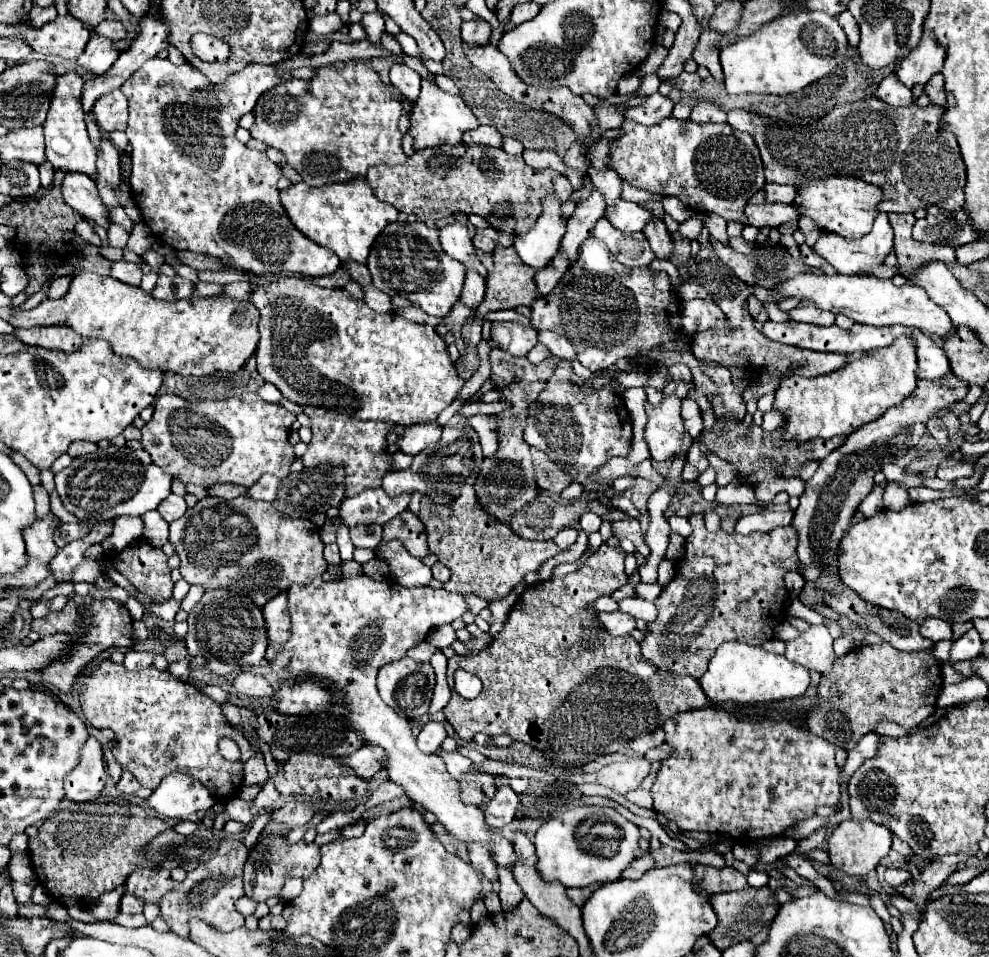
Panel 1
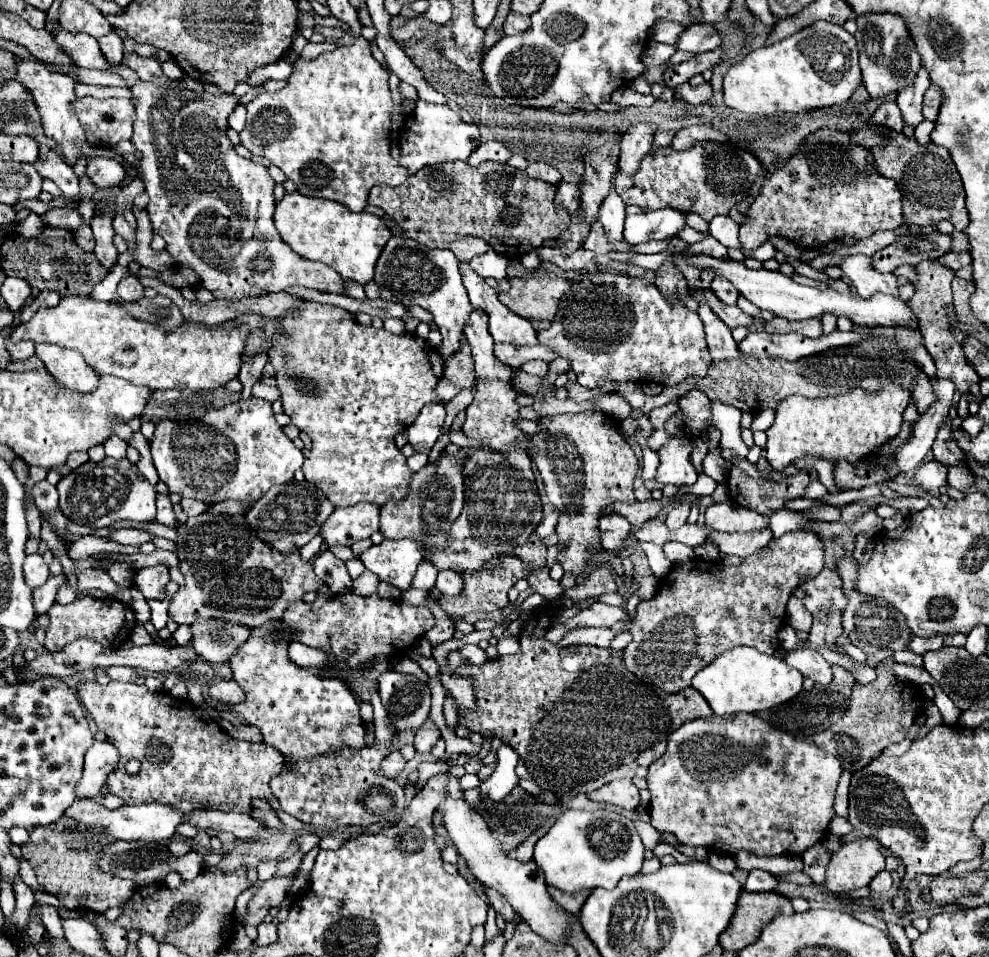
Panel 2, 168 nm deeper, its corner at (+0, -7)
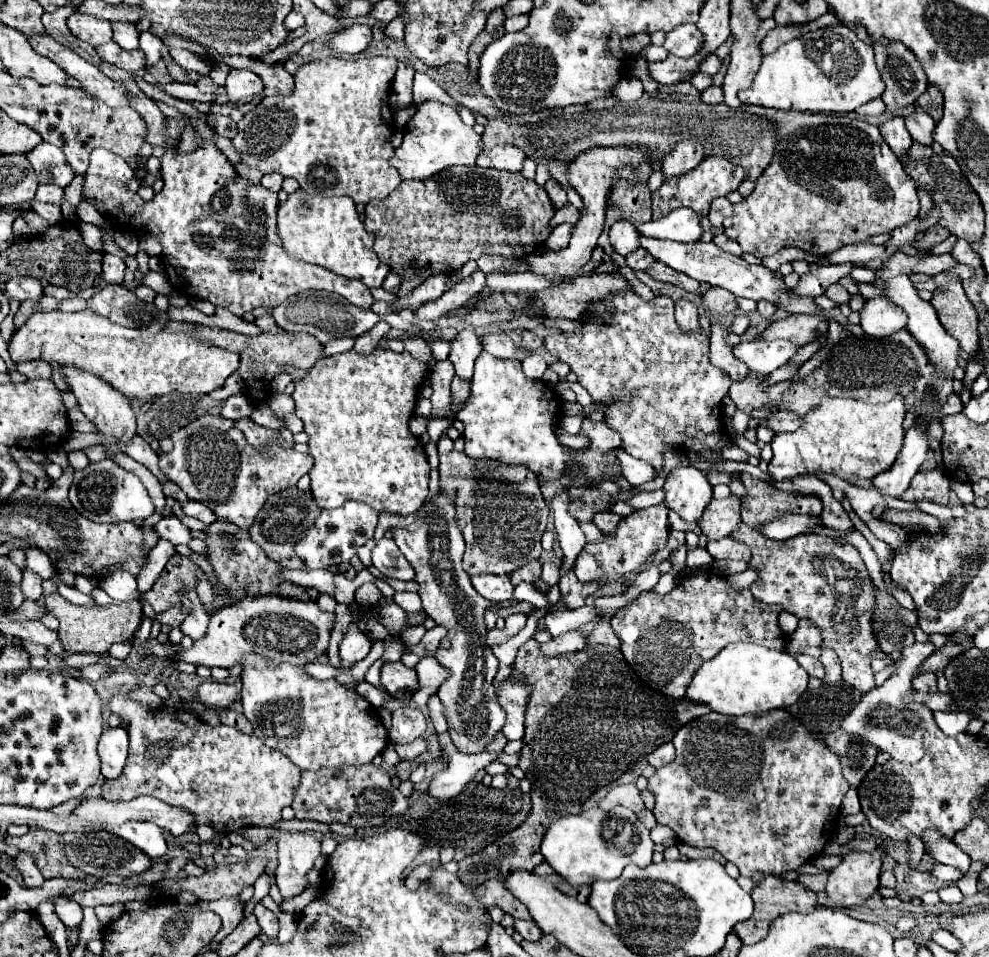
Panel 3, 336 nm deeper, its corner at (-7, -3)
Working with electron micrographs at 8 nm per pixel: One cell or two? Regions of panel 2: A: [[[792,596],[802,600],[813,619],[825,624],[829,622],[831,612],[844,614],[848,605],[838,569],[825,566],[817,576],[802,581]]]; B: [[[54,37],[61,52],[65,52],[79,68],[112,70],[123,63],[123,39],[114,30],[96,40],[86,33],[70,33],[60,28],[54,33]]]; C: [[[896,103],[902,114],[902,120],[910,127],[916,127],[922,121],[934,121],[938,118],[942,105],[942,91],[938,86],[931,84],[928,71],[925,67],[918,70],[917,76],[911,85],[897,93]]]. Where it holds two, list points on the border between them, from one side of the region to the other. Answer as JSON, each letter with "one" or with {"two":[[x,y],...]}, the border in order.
{"A":"one","B":{"two":[[98,40],[100,52],[114,66]]},"C":{"two":[[930,83],[922,98],[922,116],[924,118]]}}

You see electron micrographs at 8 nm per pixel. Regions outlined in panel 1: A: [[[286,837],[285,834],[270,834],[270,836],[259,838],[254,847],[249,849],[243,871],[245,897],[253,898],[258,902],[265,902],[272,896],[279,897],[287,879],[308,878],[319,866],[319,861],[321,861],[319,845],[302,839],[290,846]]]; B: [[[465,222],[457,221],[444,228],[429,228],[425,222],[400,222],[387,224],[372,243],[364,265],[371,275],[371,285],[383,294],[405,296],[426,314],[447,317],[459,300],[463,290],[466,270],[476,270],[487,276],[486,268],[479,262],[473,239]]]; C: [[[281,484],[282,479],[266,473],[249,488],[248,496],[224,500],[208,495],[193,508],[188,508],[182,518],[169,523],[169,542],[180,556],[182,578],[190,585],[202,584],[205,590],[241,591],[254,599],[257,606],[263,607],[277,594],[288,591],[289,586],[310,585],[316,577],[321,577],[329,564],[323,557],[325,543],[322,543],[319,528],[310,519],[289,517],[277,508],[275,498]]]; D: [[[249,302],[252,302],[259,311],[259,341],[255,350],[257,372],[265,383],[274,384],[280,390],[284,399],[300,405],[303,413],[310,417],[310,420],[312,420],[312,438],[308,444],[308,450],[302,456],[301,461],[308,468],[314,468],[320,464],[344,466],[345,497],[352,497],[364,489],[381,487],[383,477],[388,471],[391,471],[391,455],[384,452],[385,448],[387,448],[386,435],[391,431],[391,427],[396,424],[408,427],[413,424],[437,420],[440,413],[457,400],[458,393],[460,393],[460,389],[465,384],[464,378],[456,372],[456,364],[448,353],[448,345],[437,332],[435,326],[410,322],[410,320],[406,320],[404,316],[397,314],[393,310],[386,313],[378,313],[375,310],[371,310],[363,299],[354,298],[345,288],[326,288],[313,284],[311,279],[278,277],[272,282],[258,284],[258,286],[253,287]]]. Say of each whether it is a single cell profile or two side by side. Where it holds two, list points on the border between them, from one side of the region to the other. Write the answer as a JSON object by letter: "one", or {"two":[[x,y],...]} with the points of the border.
{"A":"one","B":{"two":[[439,229],[438,239],[441,247],[466,269]]},"C":{"two":[[247,496],[261,499],[274,501]]},"D":"one"}

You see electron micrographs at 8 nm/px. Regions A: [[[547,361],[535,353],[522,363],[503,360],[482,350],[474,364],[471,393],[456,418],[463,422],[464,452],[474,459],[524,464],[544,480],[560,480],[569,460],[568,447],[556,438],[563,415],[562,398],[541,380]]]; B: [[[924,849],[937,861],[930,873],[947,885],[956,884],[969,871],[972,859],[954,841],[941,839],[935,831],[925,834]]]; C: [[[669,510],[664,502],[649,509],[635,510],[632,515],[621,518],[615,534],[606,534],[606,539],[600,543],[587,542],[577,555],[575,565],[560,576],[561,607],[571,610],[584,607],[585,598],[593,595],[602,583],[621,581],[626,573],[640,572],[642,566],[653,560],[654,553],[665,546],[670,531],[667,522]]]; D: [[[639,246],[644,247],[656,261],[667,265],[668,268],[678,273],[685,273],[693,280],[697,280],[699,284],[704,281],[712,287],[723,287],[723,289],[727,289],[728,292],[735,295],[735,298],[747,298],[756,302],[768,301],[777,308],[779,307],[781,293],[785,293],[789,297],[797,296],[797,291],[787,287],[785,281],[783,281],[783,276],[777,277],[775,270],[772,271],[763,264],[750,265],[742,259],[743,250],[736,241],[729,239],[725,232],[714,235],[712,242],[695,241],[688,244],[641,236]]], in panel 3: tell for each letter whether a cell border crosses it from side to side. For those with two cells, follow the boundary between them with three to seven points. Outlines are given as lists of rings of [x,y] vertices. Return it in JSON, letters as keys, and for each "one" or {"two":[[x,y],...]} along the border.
{"A":{"two":[[522,363],[522,371],[527,376],[540,380]]},"B":{"two":[[937,863],[941,862],[954,866],[964,873]]},"C":{"two":[[574,566],[574,574],[580,581],[597,579],[601,583]]},"D":{"two":[[712,242],[721,249],[740,256]]}}

